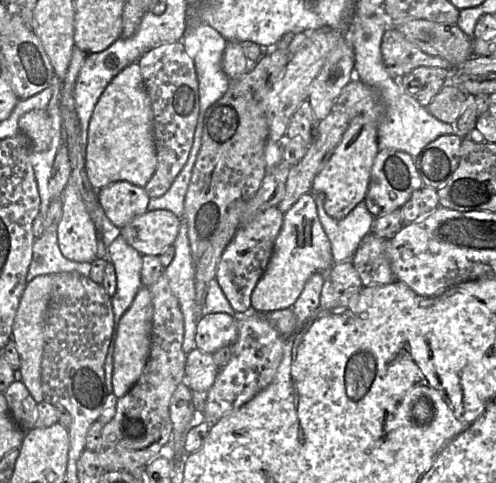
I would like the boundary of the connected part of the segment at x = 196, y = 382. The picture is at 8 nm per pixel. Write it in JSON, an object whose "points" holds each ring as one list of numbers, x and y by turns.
{"points":[[195,347,186,356,185,382,192,392,206,394,219,373,213,354]]}

